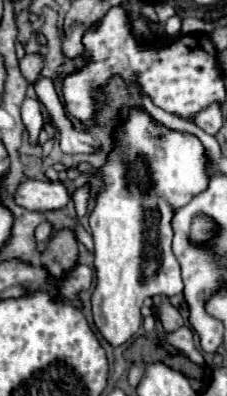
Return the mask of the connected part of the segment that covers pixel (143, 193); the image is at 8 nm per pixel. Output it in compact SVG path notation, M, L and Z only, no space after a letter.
M131 112L129 120L121 124L115 132L117 146L109 154L109 162L103 166L101 174L107 188L99 194L93 212L89 214L89 226L95 240L95 270L97 286L93 290L91 306L93 320L103 338L113 346L123 346L141 328L143 316L141 306L145 298L163 294L173 296L183 292L179 264L171 252L171 216L179 206L185 206L195 194L203 192L209 182L207 158L203 154L203 144L193 134L183 134L169 130L165 126L155 126L151 118L143 112Z

